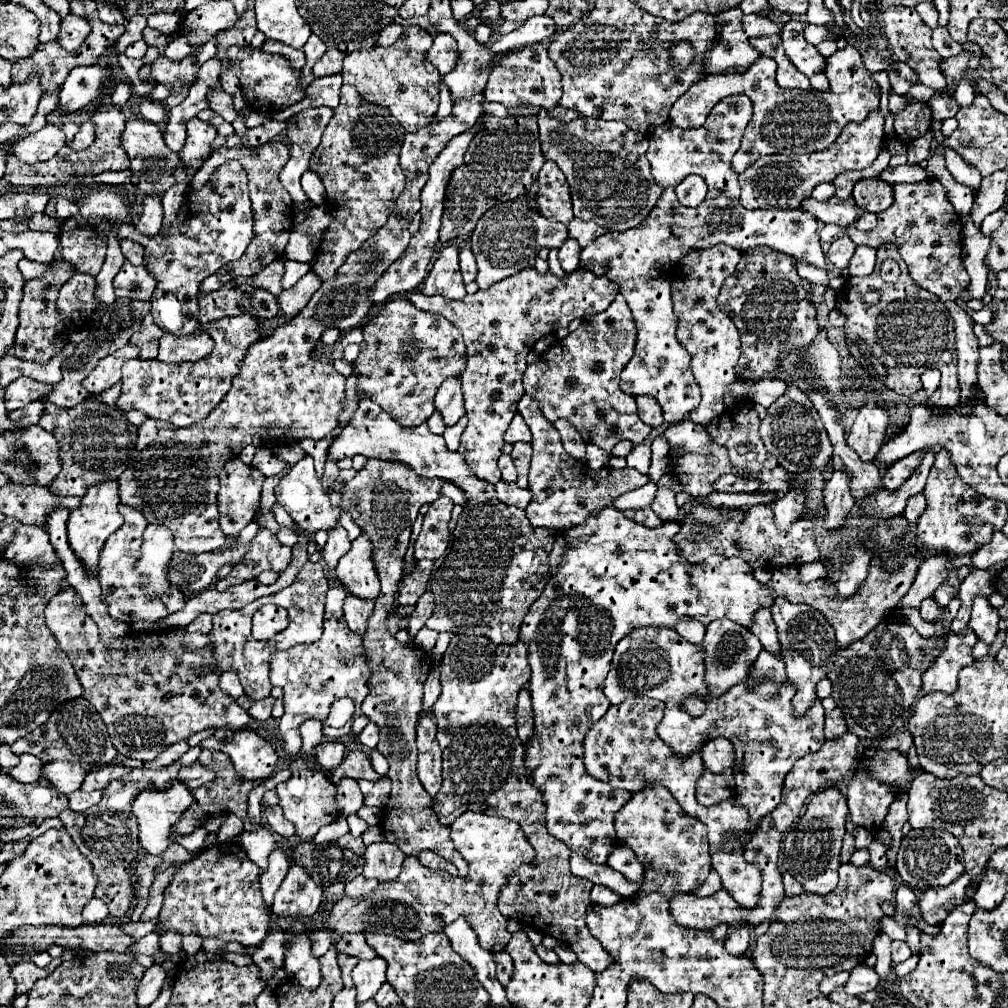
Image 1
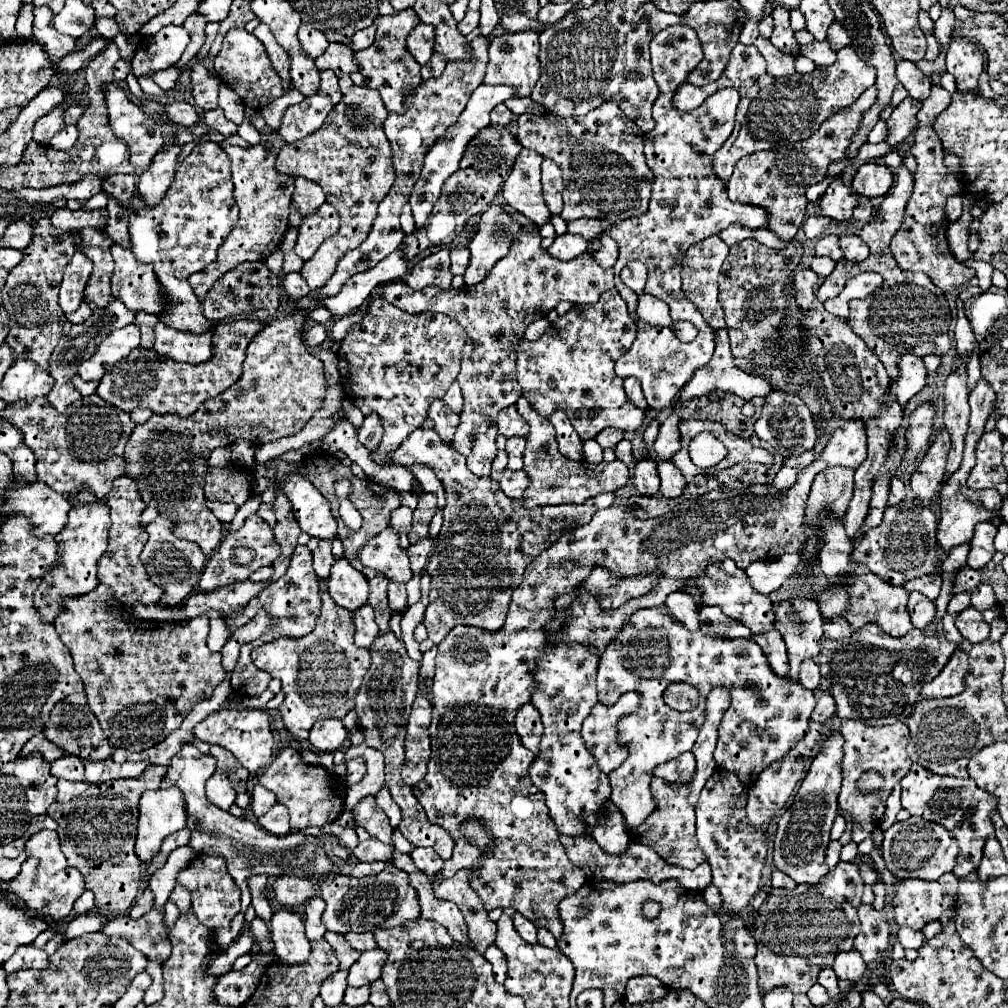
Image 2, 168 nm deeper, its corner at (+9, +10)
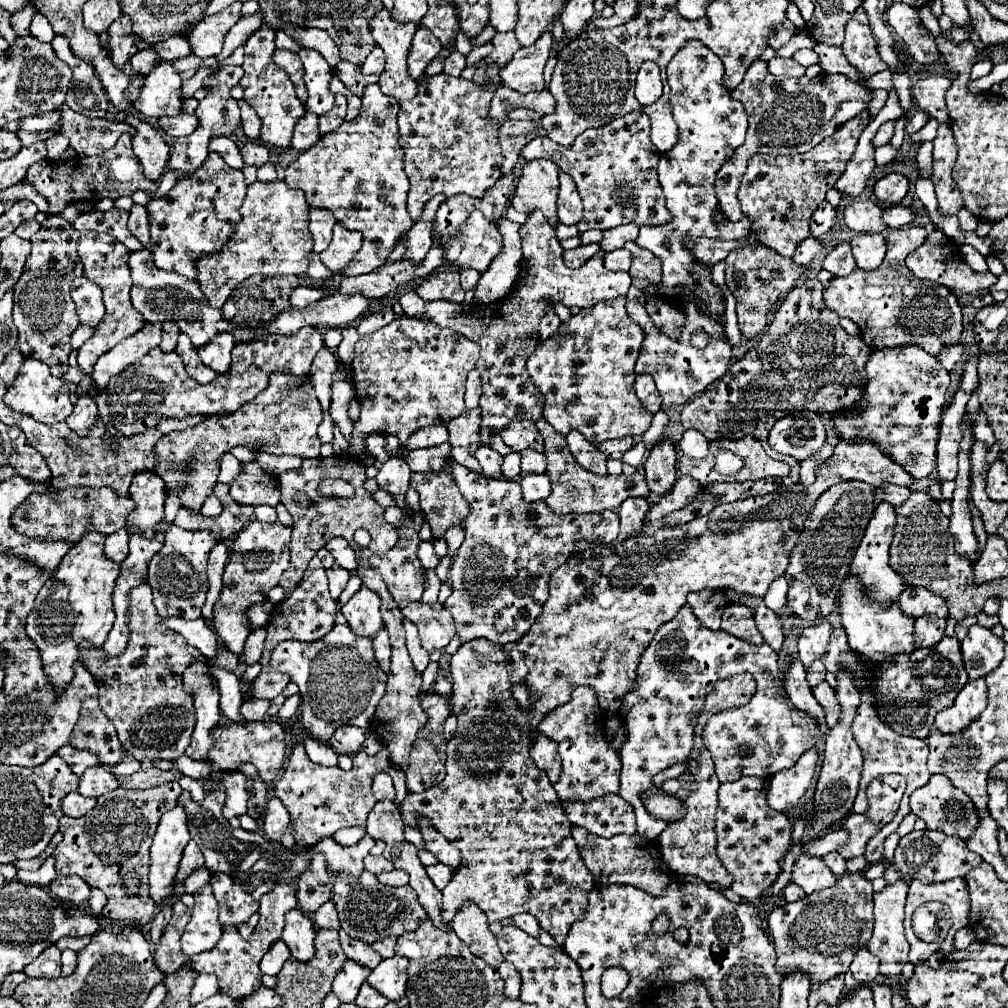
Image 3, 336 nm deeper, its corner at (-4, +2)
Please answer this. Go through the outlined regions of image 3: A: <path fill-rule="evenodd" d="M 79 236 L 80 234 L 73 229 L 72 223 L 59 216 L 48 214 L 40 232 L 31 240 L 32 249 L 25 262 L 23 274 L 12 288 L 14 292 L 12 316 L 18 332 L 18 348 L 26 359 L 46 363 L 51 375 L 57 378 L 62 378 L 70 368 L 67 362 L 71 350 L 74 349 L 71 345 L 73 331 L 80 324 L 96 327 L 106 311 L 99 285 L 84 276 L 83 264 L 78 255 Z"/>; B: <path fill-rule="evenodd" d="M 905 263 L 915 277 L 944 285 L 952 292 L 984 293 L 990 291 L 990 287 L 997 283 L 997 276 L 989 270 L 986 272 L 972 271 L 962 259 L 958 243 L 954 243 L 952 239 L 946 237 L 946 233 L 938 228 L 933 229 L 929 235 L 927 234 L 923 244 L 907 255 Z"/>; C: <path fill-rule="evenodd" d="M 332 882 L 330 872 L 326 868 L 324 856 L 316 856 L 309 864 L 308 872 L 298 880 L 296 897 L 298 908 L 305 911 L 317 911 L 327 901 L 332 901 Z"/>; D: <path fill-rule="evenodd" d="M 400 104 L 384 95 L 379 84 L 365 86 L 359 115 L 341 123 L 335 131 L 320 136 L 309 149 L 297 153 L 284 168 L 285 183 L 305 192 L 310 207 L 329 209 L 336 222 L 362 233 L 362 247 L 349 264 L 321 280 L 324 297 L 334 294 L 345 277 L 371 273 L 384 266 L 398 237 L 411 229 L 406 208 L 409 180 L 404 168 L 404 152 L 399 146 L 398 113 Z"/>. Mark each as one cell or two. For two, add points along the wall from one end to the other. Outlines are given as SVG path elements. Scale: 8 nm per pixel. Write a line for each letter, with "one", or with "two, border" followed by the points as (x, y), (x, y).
A: two, border (83, 276), (78, 276), (71, 283), (69, 293), (75, 305), (76, 315), (80, 323)
B: one
C: one
D: one

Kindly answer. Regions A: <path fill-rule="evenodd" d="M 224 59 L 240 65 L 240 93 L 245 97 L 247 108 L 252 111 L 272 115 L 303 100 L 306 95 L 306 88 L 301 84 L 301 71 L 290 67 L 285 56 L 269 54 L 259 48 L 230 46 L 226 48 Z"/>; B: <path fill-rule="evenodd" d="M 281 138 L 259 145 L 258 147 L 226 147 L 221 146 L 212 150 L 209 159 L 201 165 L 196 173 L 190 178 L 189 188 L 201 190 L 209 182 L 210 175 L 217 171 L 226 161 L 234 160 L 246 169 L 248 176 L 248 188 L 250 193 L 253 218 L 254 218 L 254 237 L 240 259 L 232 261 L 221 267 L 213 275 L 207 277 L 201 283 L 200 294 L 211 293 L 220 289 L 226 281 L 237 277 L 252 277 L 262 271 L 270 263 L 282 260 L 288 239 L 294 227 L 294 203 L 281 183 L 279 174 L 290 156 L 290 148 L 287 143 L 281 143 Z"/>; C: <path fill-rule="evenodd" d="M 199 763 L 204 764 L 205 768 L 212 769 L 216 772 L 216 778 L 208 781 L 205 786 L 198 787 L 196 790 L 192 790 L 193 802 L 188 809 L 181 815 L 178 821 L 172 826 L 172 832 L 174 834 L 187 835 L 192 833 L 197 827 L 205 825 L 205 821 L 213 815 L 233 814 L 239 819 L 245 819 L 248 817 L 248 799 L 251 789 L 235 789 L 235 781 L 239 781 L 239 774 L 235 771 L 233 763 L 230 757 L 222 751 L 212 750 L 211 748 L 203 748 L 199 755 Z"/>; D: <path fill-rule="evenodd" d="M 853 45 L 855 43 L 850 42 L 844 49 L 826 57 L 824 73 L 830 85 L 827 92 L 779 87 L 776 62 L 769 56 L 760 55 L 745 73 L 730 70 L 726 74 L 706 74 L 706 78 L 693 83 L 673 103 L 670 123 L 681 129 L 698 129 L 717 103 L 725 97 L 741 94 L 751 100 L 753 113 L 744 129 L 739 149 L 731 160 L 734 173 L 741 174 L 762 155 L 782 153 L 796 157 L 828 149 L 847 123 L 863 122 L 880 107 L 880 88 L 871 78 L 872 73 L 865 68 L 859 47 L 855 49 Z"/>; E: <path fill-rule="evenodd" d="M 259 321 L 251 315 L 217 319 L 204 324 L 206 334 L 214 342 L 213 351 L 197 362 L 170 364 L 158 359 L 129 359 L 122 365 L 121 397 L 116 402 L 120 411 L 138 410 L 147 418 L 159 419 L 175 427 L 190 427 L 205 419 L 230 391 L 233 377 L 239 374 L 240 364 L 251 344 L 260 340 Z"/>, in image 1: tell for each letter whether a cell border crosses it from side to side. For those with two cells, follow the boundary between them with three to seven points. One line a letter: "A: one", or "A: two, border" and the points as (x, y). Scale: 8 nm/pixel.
A: one
B: one
C: one
D: one
E: one

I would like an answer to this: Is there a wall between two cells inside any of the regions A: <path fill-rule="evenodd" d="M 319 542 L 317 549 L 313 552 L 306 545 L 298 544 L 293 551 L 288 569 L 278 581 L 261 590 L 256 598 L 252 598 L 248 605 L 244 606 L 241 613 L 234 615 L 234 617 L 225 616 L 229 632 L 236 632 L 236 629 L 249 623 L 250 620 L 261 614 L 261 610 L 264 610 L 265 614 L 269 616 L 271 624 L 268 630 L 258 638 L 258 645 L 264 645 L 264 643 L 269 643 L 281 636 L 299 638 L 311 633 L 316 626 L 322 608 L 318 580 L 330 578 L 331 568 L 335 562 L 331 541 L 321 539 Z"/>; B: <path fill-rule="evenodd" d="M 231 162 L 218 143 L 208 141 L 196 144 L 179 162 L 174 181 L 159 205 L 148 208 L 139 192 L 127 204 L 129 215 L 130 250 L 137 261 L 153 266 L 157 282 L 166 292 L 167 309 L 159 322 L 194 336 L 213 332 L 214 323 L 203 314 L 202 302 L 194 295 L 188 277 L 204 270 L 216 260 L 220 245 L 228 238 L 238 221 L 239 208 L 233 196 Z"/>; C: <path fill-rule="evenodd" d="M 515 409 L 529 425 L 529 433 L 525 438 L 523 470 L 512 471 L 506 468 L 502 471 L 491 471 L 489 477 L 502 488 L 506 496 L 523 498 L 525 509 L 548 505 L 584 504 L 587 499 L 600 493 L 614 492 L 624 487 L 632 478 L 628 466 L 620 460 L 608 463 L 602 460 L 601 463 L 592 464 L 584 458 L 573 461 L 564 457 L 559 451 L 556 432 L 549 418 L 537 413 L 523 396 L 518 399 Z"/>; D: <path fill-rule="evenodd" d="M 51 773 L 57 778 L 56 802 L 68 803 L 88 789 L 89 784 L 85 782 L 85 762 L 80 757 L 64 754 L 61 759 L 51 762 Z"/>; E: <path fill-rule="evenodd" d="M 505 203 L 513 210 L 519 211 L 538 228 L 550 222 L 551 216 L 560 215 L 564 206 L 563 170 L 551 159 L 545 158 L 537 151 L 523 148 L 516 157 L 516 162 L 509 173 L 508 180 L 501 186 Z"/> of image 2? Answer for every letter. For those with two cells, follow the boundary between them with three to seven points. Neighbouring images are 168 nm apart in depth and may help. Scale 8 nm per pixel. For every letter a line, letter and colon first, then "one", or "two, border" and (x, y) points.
A: two, border (313, 552), (312, 568), (318, 579)
B: one
C: two, border (522, 470), (527, 474), (529, 481), (522, 493), (523, 497)
D: two, border (57, 779), (65, 778), (84, 782)
E: two, border (545, 158), (540, 163), (540, 183), (543, 200), (551, 215)

